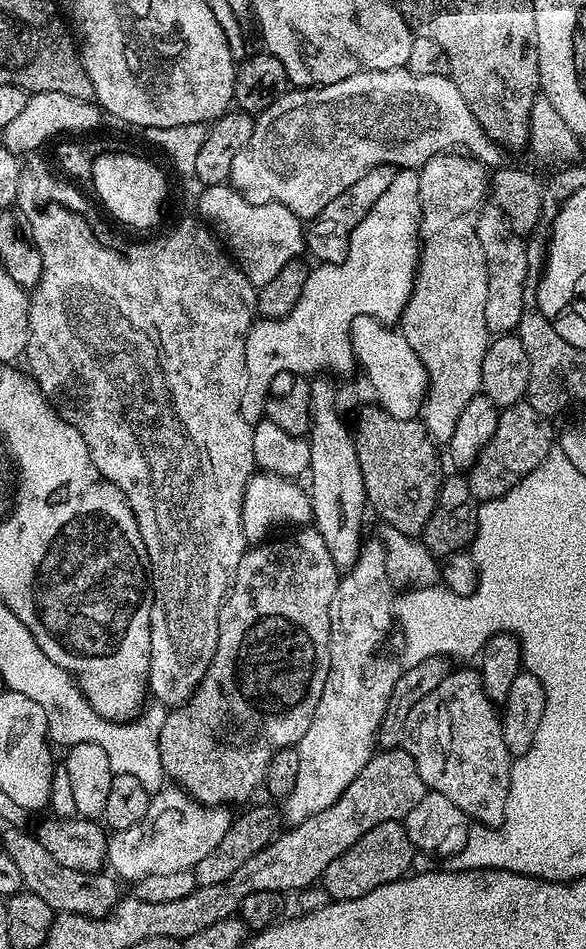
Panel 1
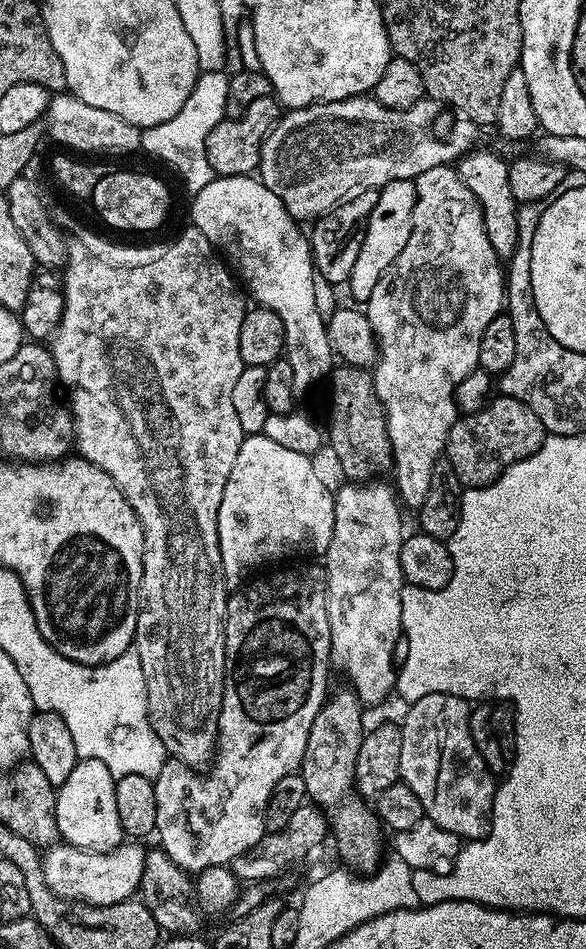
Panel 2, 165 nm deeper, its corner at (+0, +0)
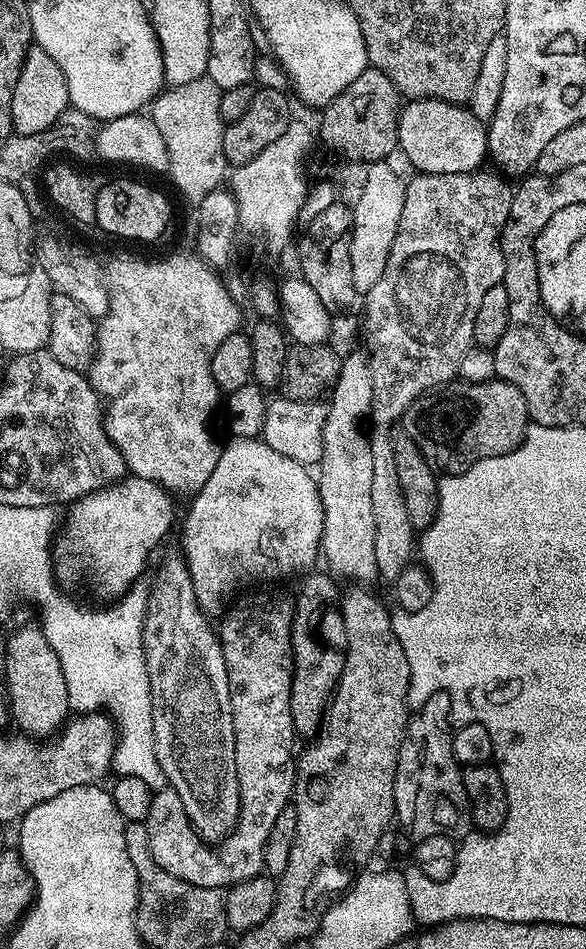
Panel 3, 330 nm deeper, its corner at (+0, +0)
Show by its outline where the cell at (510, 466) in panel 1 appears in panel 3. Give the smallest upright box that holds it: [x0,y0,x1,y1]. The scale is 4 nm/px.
[402,378,529,476]

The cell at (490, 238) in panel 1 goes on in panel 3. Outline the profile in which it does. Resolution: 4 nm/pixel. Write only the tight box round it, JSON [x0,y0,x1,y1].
[396,100,488,174]

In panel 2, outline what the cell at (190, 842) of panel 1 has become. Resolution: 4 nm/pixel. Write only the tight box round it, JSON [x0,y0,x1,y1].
[42,842,145,906]

